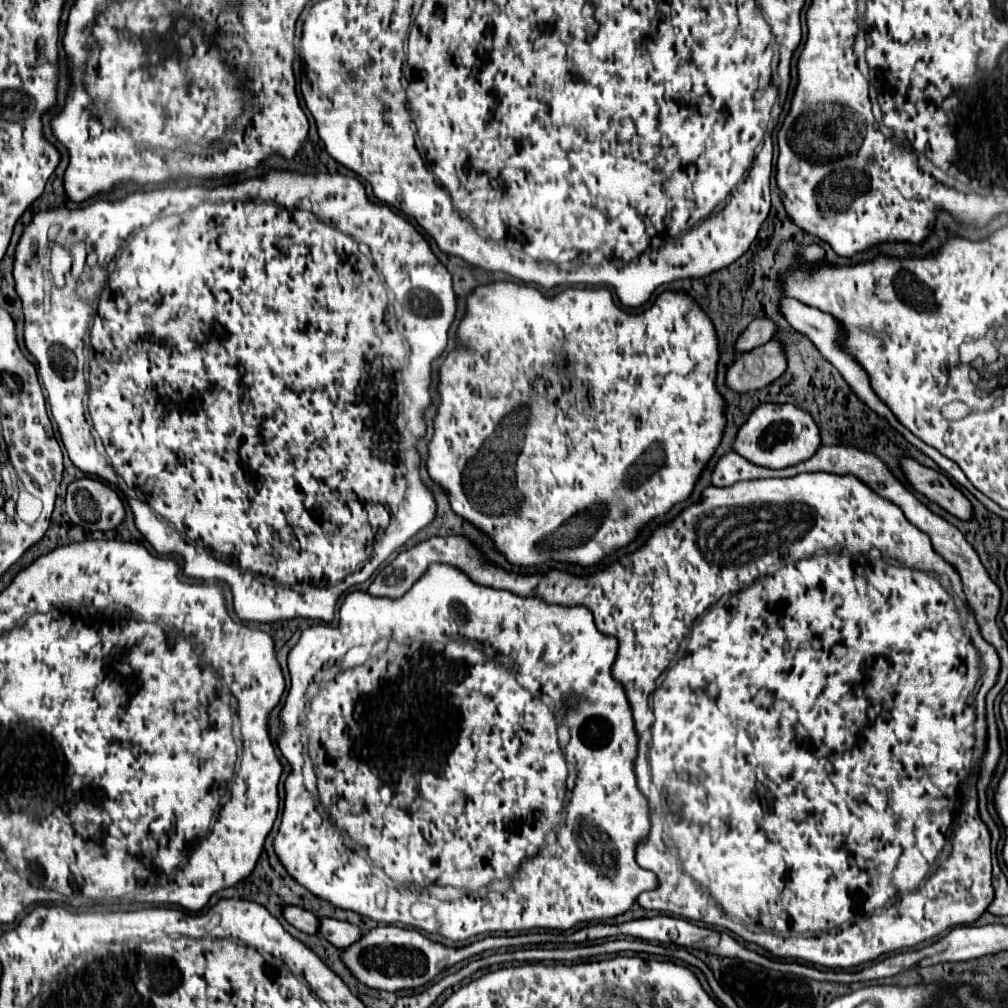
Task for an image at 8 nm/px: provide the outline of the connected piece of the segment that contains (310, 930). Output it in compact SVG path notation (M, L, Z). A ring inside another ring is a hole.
M283 906L283 916L285 920L295 926L297 930L301 932L307 932L307 934L317 934L317 922L319 918L299 906Z

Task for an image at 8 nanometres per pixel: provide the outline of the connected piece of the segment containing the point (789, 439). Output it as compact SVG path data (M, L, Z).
M761 404L749 416L733 442L733 452L755 466L779 470L809 460L819 448L819 428L813 418L793 404Z

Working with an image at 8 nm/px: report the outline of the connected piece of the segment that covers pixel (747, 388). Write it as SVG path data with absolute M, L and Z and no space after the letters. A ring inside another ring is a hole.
M771 340L765 346L741 354L727 370L725 382L737 394L759 390L779 378L785 372L785 366L783 346L777 340Z

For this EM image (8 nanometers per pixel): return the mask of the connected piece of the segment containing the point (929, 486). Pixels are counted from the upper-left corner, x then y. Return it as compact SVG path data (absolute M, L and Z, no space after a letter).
M901 458L899 466L907 478L907 482L925 498L939 504L949 514L967 520L971 518L969 500L951 484L951 480L943 472L935 472L931 468L921 466L913 458Z

